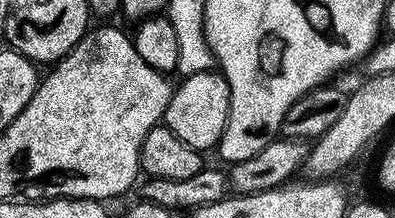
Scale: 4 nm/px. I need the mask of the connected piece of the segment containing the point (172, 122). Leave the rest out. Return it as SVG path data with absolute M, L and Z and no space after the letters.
M219 70L203 71L202 73L194 73L193 75L183 76L173 86L172 96L164 110L163 126L170 129L170 133L174 133L174 137L186 141L186 145L190 145L190 149L201 153L208 153L208 150L219 148L220 138L228 124L228 114L230 113L230 85L220 74Z

